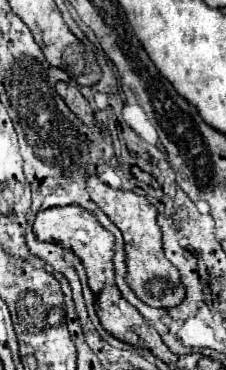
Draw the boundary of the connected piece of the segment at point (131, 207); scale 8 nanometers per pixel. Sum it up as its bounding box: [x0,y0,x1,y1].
[86,175,184,307]

